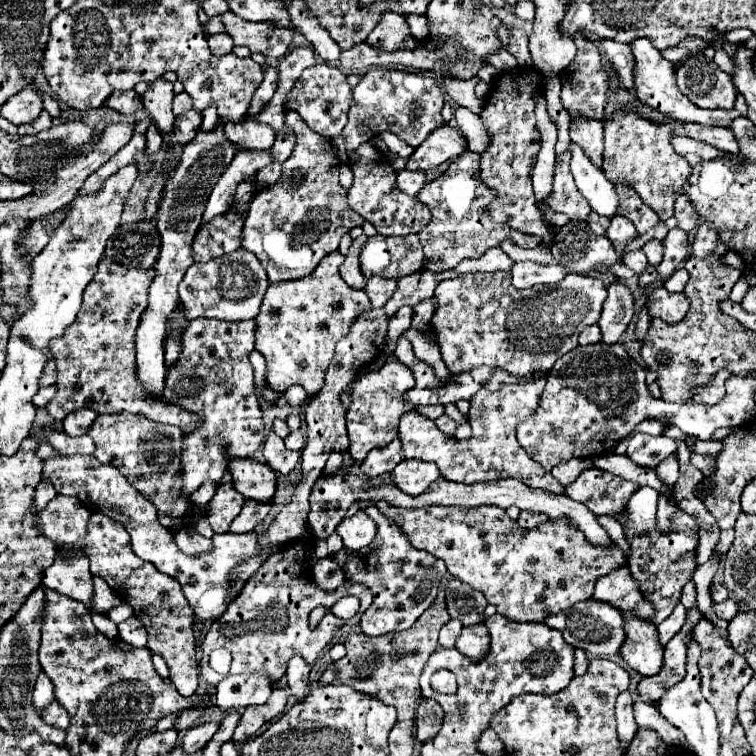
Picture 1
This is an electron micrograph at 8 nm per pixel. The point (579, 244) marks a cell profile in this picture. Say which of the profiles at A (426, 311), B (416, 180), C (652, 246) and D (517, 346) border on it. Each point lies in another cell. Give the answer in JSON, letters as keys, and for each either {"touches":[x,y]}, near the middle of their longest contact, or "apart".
{"A":"apart","B":"apart","C":"apart","D":{"touches":[577,273]}}

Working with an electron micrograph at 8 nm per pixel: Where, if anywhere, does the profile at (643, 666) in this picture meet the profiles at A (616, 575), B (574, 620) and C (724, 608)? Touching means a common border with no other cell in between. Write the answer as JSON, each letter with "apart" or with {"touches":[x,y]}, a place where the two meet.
{"A":{"touches":[636,616]},"B":{"touches":[624,633]},"C":"apart"}

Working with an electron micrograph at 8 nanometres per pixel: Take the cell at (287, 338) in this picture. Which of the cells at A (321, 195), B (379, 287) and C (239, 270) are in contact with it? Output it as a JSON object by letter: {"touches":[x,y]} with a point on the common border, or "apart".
{"A":{"touches":[307,274]},"B":{"touches":[367,297]},"C":{"touches":[261,301]}}

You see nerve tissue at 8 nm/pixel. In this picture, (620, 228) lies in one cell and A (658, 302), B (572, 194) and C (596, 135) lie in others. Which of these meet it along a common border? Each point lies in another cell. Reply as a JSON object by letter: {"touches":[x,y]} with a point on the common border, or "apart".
{"A":"apart","B":"apart","C":"apart"}

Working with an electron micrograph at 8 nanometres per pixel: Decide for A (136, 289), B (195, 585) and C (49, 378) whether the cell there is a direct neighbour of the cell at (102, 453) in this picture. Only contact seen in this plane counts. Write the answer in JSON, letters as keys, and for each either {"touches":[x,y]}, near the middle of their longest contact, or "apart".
{"A":{"touches":[144,416]},"B":{"touches":[136,490]},"C":"apart"}

